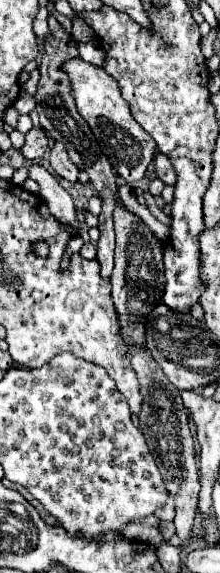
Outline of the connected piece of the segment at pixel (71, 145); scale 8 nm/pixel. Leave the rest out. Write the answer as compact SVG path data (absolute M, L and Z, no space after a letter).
M49 17L49 31L51 35L47 37L47 43L43 45L43 55L39 61L39 71L41 71L41 79L37 85L37 93L35 93L35 101L37 101L37 113L39 113L39 123L41 127L47 131L47 135L51 135L55 141L61 141L71 157L71 161L89 175L89 183L99 191L103 207L101 207L101 215L99 219L99 231L101 237L97 241L97 261L101 265L101 277L105 281L109 281L111 277L111 269L113 269L113 249L115 249L115 233L113 233L113 211L115 211L115 203L117 203L117 179L115 173L111 169L111 163L107 161L107 157L99 151L99 143L93 137L91 129L87 127L87 123L83 121L83 117L79 115L77 107L75 107L75 99L71 99L71 79L67 79L67 73L63 71L63 63L77 57L77 41L63 31L63 27L57 23L55 17Z

